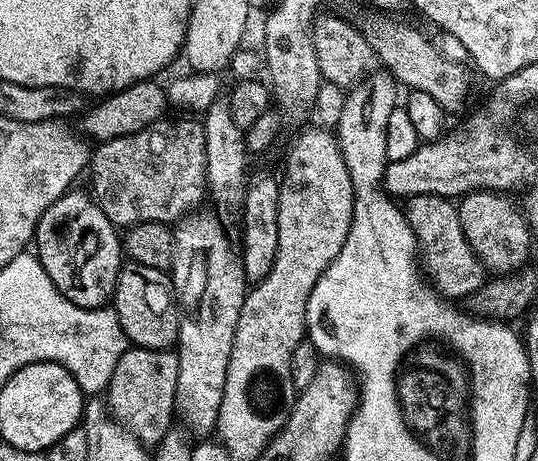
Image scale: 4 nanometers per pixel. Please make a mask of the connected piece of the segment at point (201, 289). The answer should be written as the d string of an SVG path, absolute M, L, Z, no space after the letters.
M203 212L184 216L174 226L175 254L169 270L182 317L177 342L179 370L175 412L178 420L183 420L182 428L192 438L199 437L195 439L207 439L216 432L233 335L249 288L240 250L231 246L222 223Z

